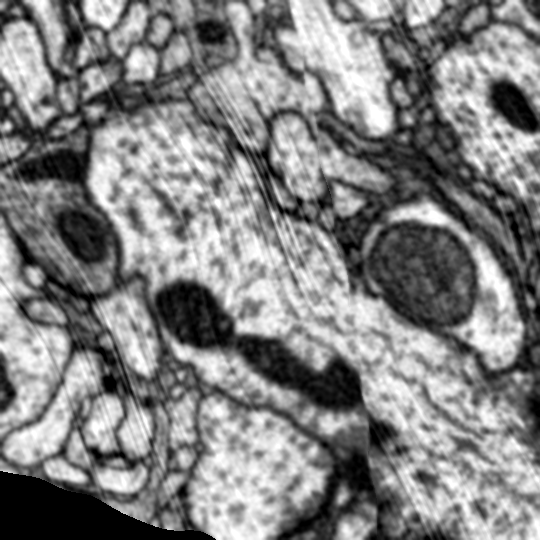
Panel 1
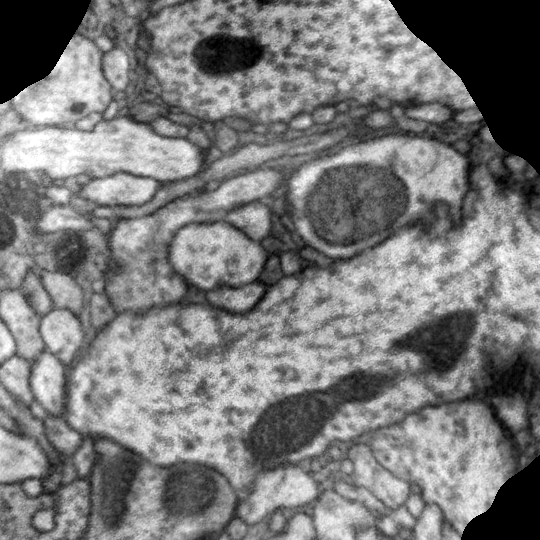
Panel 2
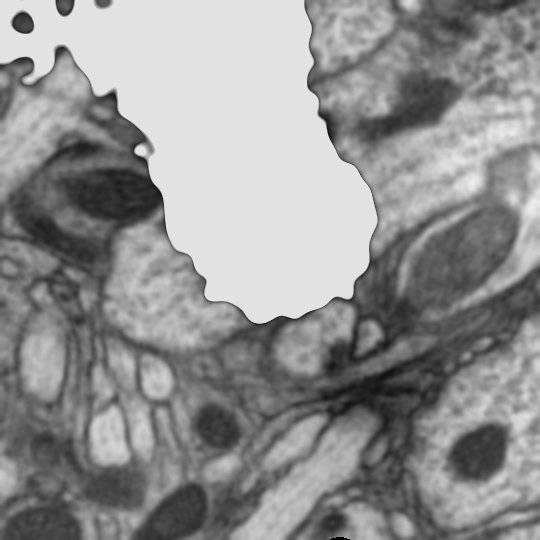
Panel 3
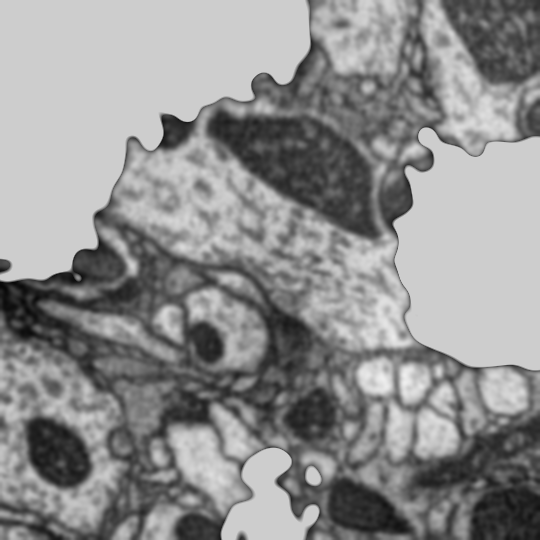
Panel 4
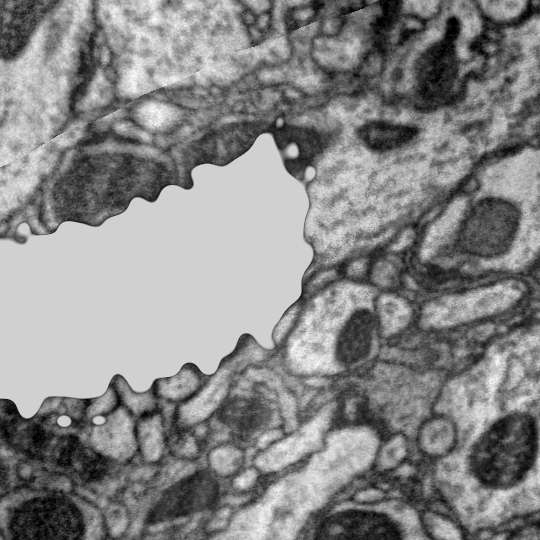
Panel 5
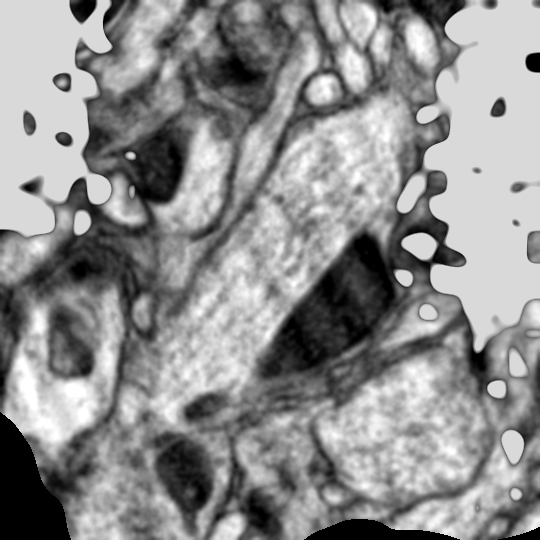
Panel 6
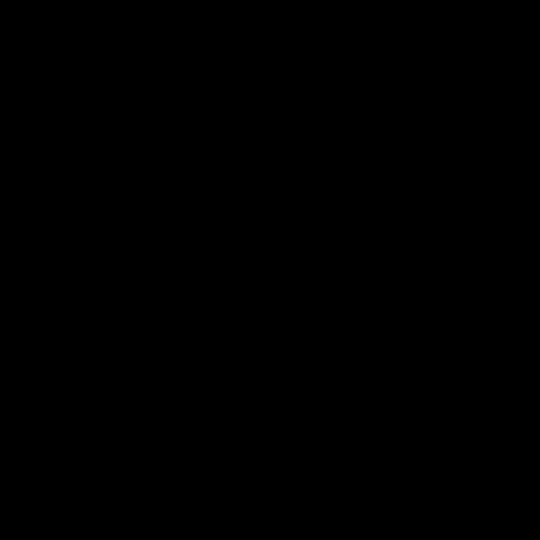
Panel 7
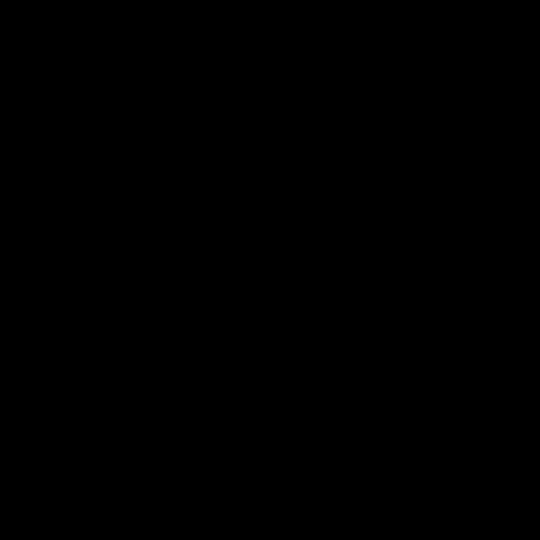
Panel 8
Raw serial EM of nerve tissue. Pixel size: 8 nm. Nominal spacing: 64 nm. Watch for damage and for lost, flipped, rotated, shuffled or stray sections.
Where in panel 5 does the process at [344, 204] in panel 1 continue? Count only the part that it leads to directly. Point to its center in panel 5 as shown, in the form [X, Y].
[395, 314]

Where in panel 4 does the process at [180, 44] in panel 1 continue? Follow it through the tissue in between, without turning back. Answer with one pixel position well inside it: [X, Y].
[350, 428]

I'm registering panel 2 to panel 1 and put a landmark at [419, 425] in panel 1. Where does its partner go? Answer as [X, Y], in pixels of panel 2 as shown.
[468, 293]

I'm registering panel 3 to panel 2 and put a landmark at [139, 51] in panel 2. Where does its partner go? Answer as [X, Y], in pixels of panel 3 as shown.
[427, 515]

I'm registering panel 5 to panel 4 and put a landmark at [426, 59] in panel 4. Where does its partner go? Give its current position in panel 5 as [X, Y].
[87, 49]

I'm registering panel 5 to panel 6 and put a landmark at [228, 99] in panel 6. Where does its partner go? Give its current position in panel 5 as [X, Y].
[272, 392]

